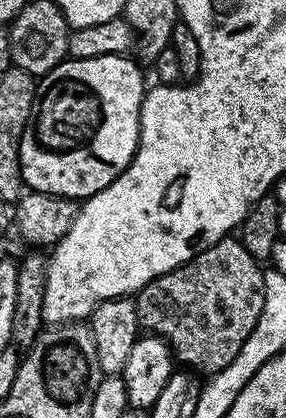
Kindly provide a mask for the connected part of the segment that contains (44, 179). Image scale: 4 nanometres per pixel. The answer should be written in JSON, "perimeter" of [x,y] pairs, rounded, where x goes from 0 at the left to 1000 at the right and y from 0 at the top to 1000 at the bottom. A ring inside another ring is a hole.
{"perimeter":[[[409,129],[336,134],[322,144],[245,139],[143,179],[56,380],[77,433],[115,462],[297,478],[441,409],[441,395],[483,359],[483,299],[503,232],[493,163],[465,136]]]}

